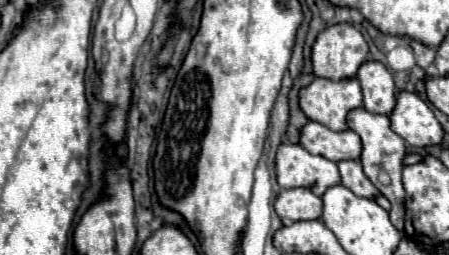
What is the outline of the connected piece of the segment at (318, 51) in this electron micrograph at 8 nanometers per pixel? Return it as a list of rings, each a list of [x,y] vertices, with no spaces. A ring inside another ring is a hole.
[[[349,23],[327,27],[313,45],[313,71],[333,81],[353,79],[369,59],[369,45],[359,29]]]

